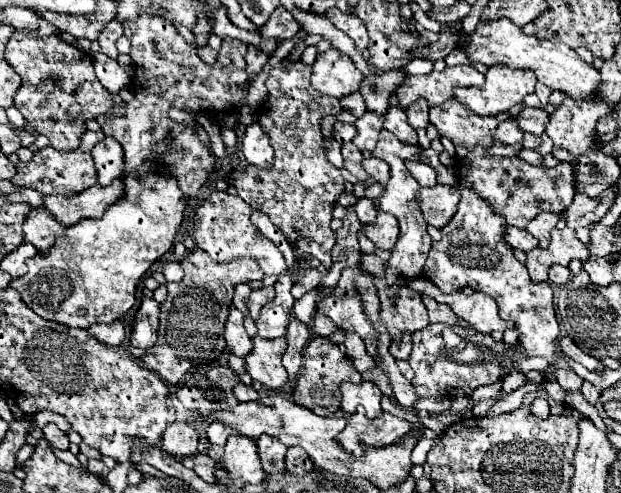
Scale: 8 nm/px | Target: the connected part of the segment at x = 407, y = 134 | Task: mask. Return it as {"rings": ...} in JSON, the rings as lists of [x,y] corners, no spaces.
{"rings":[[[389,105],[387,113],[385,113],[385,123],[383,127],[387,131],[391,131],[397,139],[401,139],[403,143],[413,143],[417,145],[417,133],[415,129],[407,123],[407,117],[405,117],[405,111],[399,109],[399,107],[393,107]]]}

